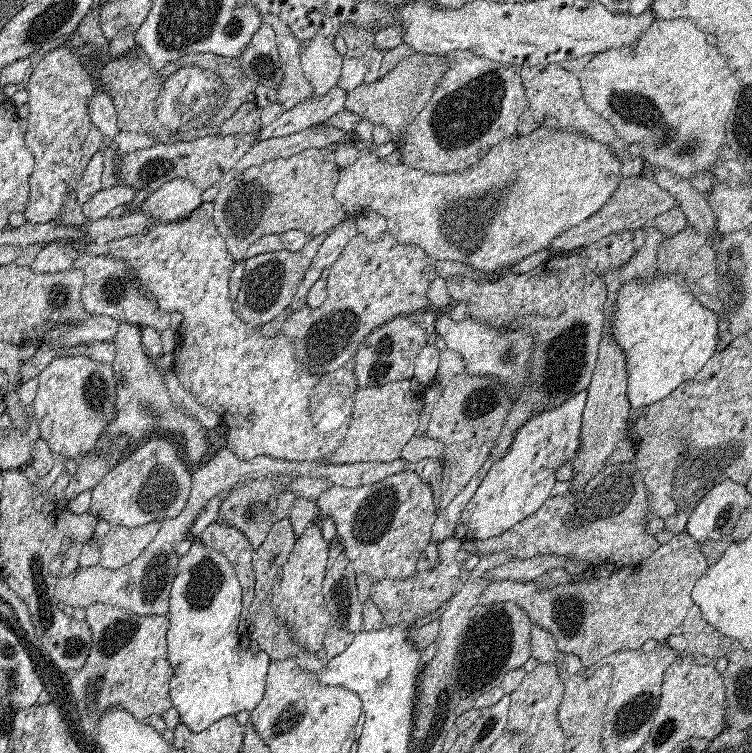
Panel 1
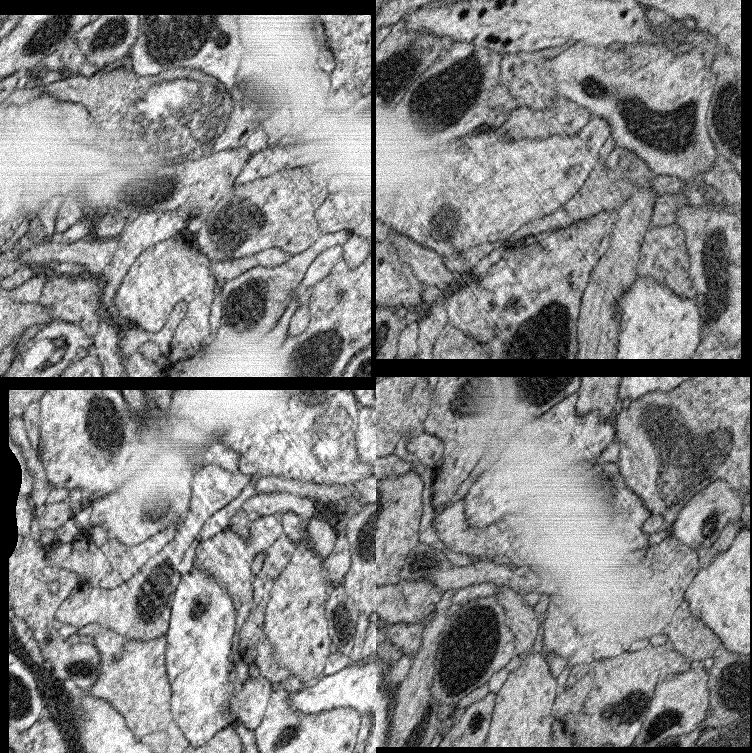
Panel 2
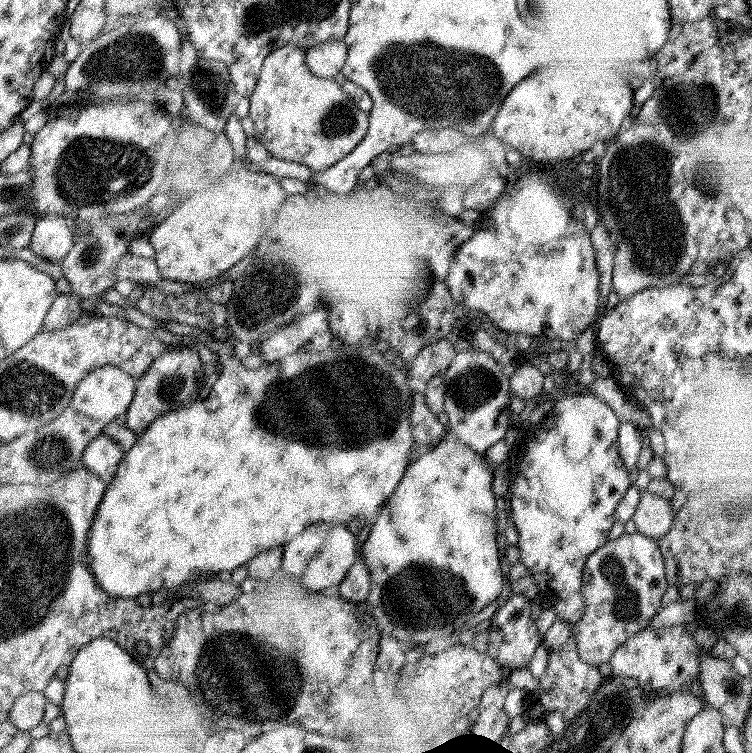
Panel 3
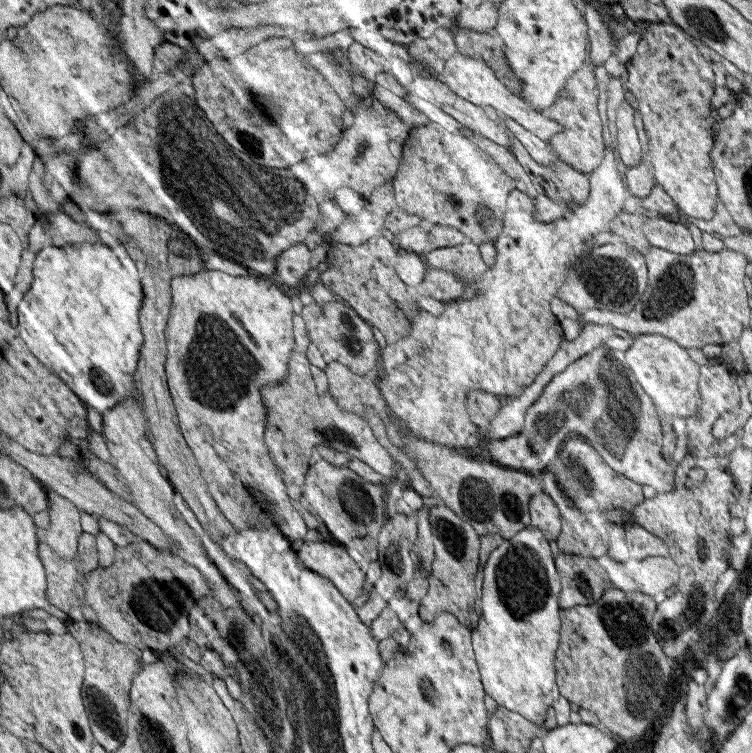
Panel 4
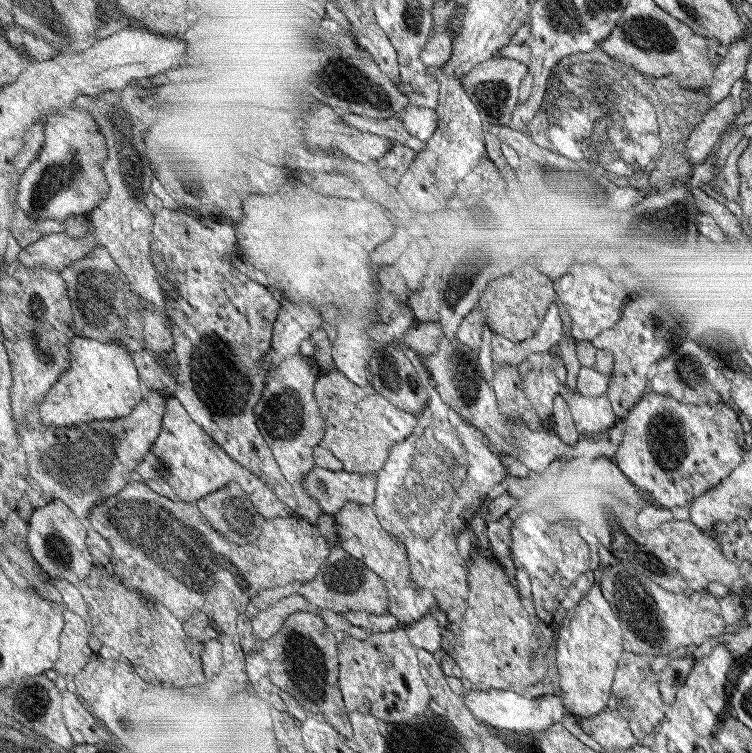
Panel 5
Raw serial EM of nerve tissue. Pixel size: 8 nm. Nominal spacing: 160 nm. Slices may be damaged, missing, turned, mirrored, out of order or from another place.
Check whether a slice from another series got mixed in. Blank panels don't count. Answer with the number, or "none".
3

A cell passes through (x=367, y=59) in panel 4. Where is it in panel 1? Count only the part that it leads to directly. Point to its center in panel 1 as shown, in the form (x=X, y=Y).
(x=359, y=66)

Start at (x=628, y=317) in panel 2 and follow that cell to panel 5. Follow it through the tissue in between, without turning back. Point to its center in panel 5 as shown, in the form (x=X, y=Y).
(x=103, y=383)

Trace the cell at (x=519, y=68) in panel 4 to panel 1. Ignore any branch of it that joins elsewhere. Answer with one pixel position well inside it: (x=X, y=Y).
(x=205, y=18)

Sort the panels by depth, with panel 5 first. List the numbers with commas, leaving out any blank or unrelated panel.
5, 2, 1, 4

